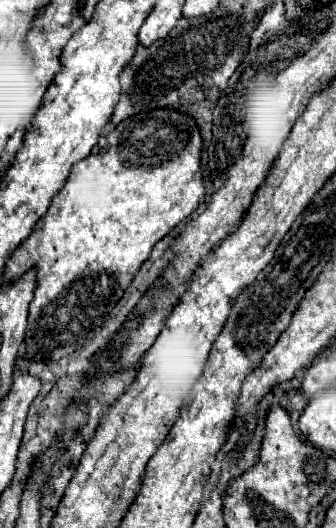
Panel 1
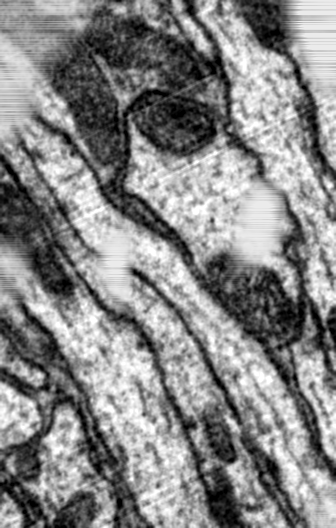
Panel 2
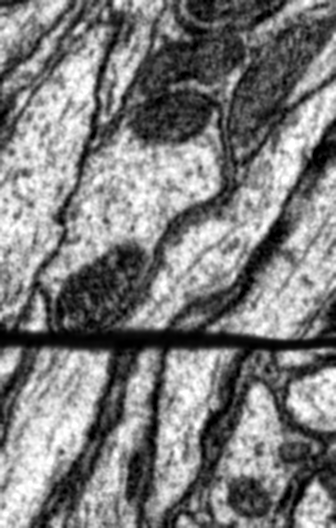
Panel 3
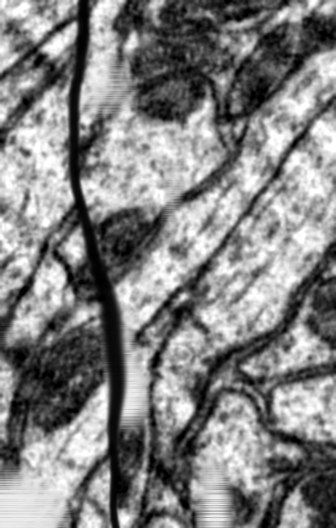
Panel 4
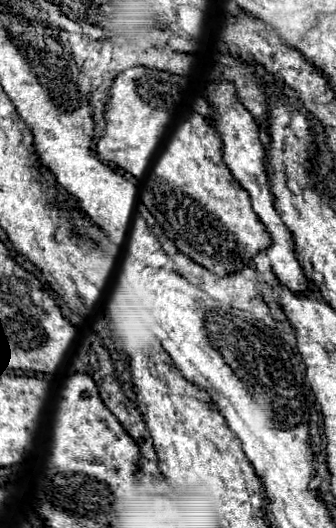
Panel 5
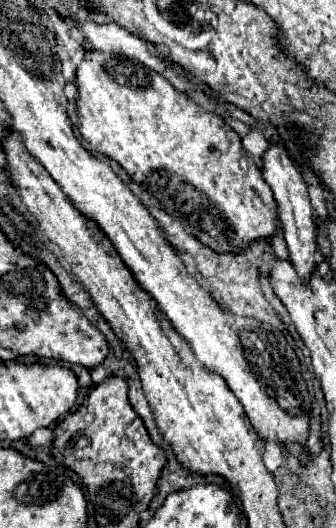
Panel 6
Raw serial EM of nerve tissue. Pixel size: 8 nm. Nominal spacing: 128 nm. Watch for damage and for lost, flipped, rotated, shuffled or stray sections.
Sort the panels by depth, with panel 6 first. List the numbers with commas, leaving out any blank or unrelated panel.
6, 5, 4, 3, 2, 1

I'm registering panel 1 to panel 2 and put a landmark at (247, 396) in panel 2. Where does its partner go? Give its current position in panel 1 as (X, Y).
(88, 396)

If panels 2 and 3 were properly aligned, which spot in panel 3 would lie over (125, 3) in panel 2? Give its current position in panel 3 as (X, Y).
(211, 13)

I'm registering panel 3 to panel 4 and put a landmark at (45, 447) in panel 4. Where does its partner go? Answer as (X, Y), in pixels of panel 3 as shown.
(32, 427)

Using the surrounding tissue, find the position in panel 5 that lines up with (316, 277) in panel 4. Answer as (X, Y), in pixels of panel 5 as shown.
(17, 279)

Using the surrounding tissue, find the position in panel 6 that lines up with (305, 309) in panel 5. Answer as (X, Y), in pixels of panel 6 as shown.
(318, 314)

